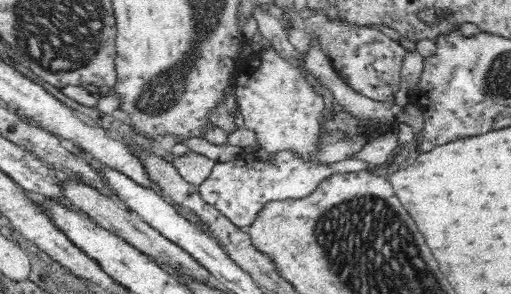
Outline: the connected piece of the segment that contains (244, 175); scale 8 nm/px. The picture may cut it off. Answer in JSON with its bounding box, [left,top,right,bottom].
[198,149,370,227]

